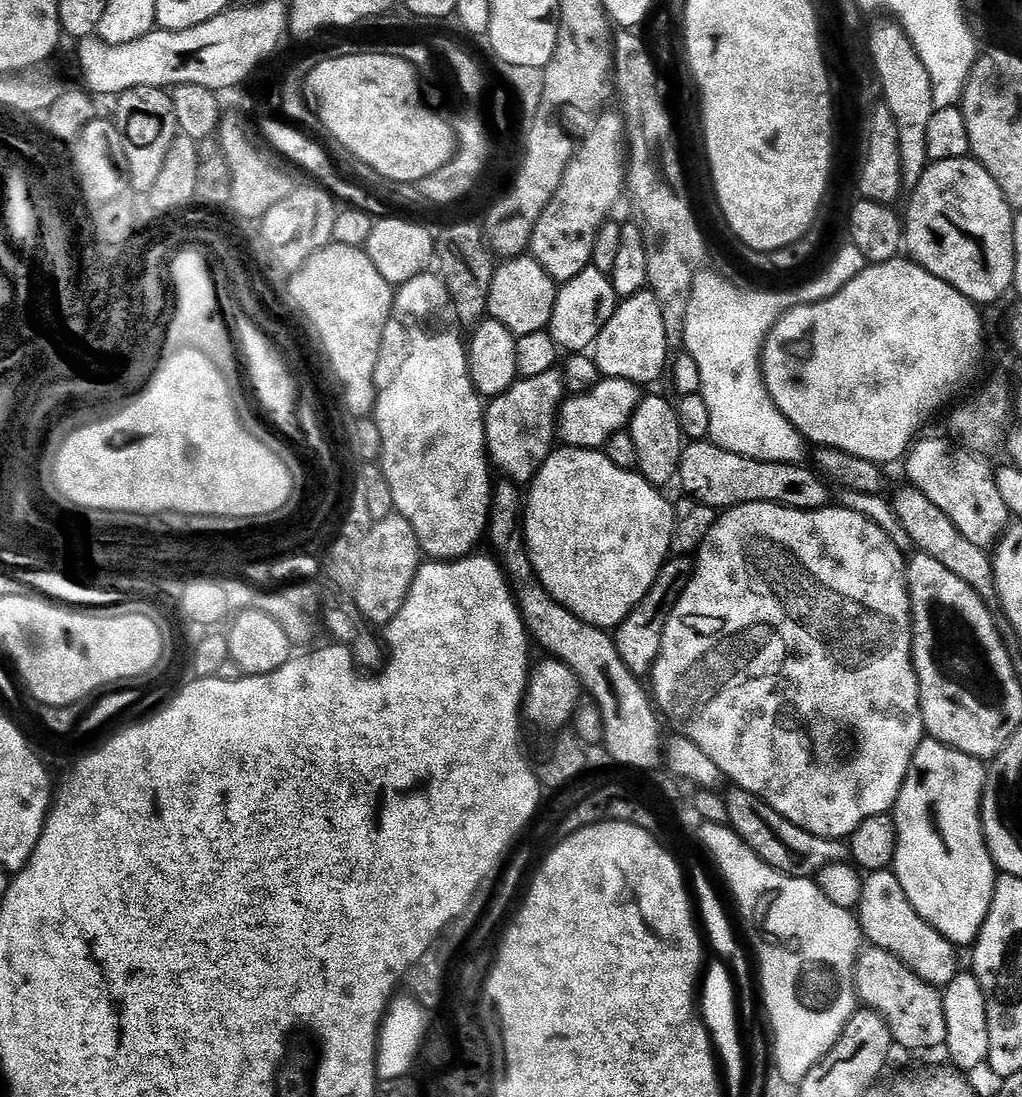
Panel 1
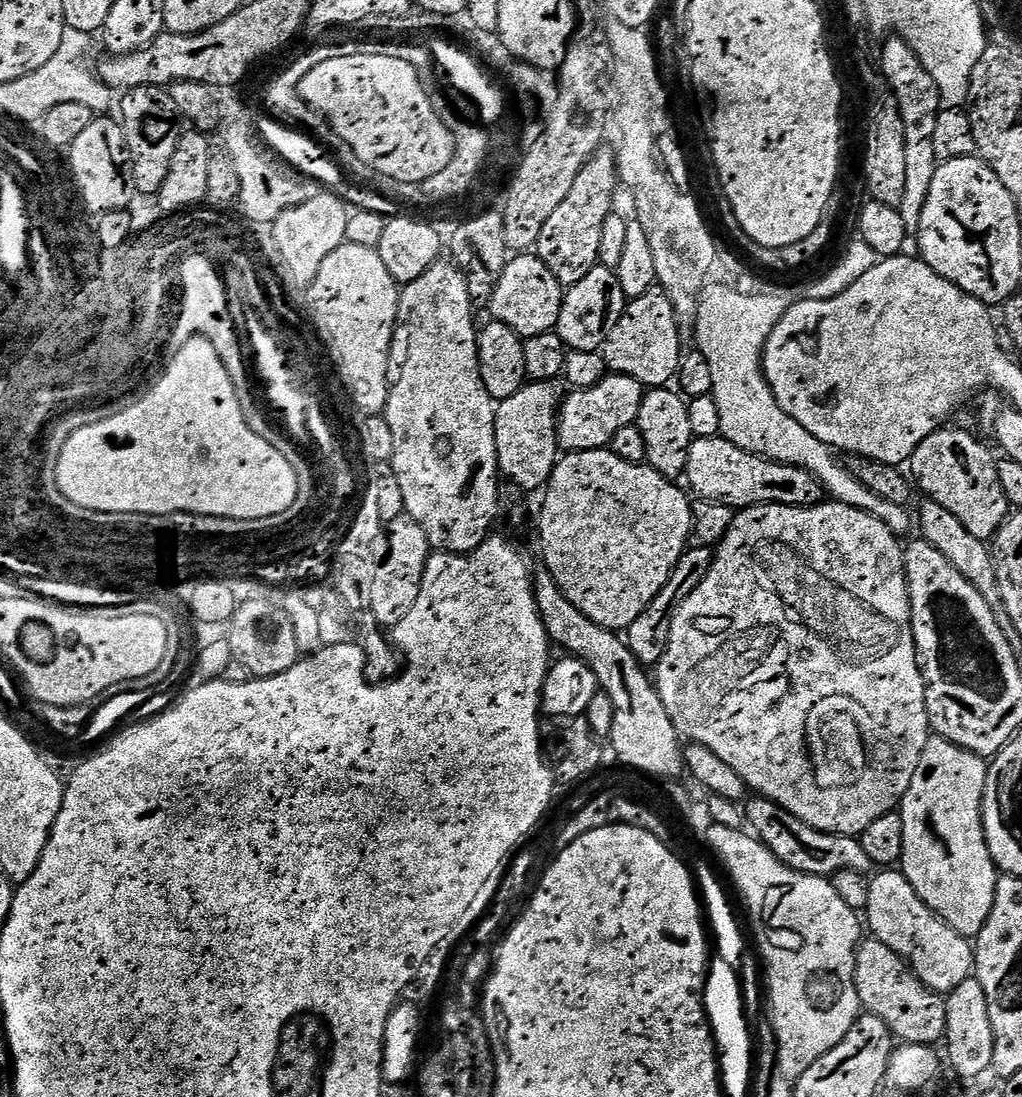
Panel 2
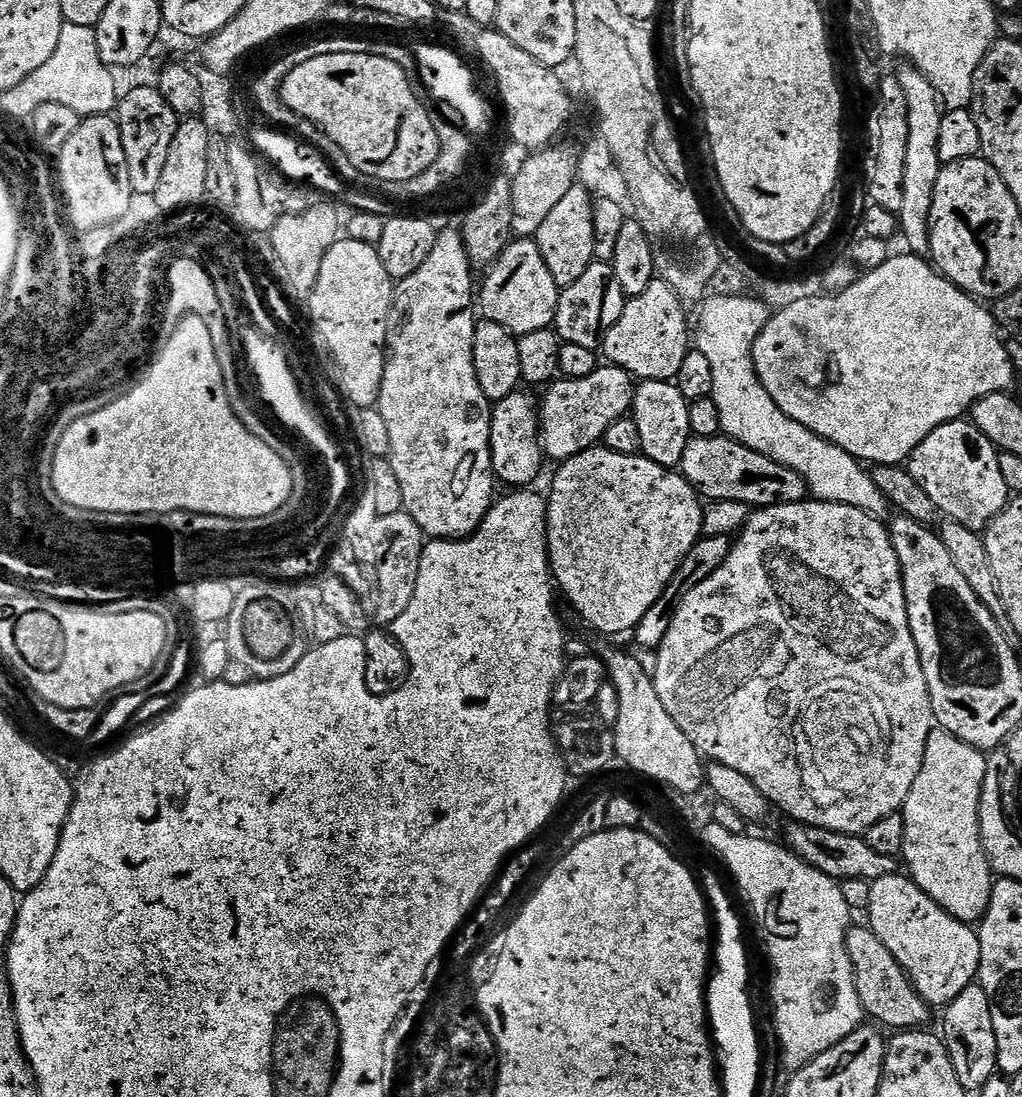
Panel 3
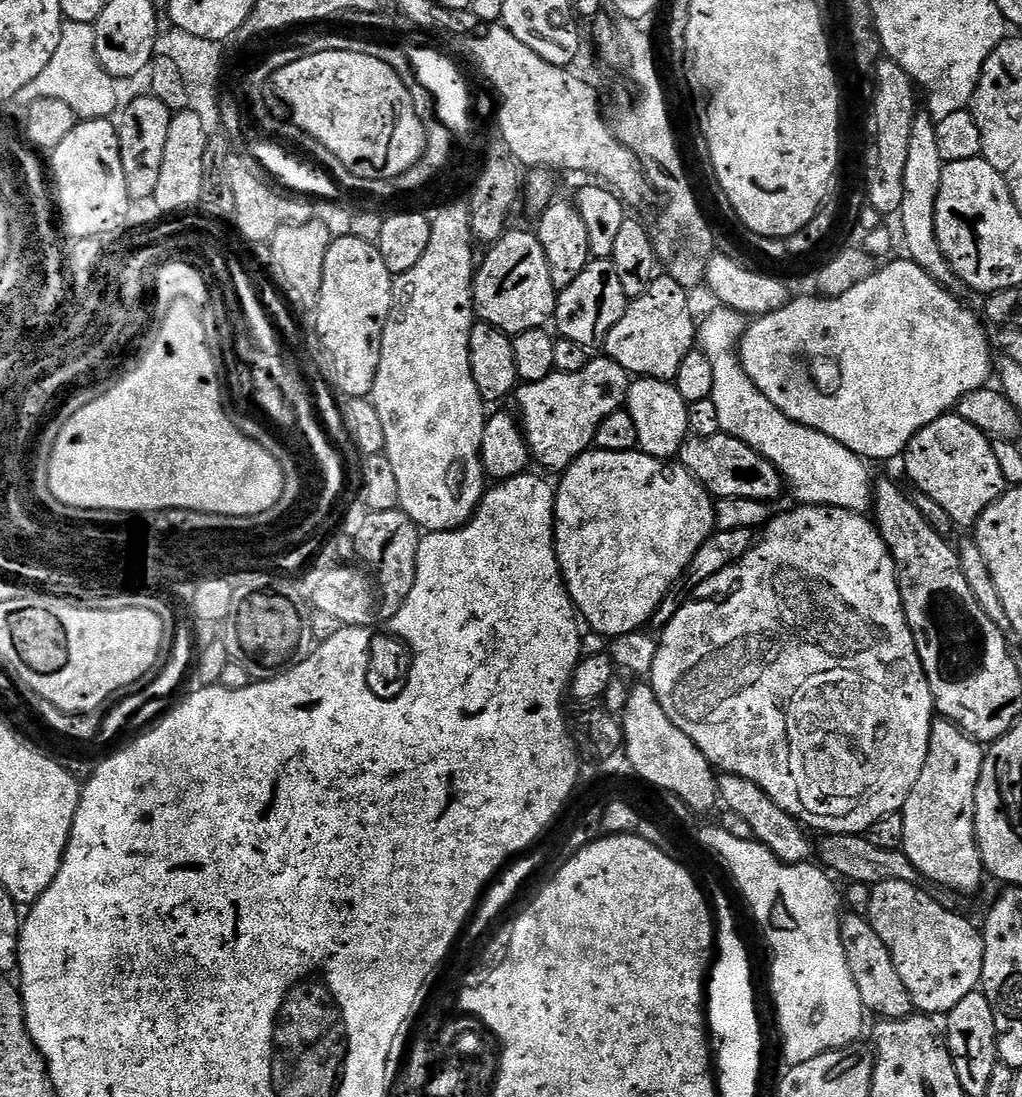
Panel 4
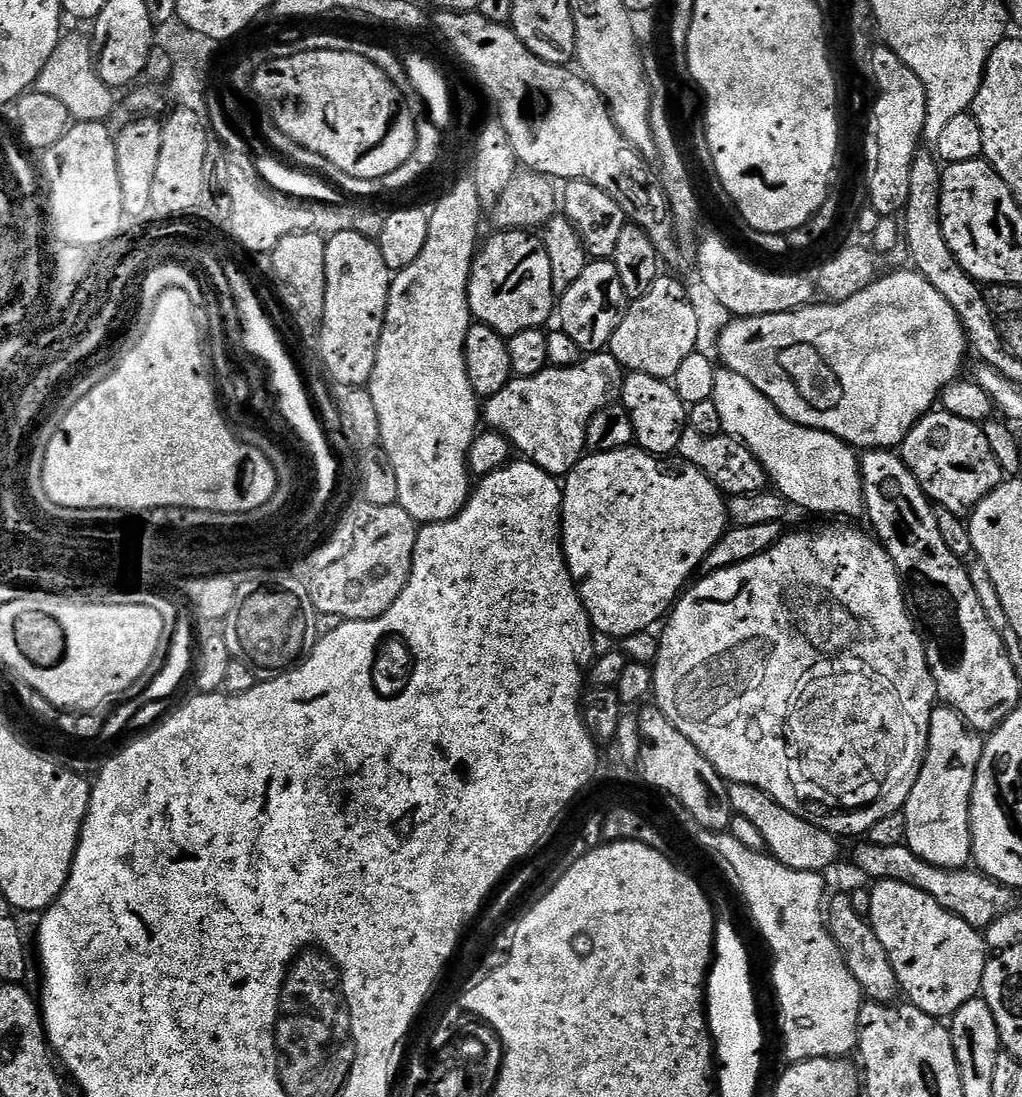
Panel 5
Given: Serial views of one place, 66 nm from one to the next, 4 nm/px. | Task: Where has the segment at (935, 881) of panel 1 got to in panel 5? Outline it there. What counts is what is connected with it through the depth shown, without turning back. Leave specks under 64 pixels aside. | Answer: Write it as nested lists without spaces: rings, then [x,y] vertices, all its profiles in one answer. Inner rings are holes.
[[[937,706],[932,709],[924,765],[902,811],[906,818],[908,848],[914,850],[918,858],[939,868],[968,868],[972,860],[972,791],[974,778],[978,774],[978,762],[984,753],[984,741],[985,737],[975,732],[953,708]]]

